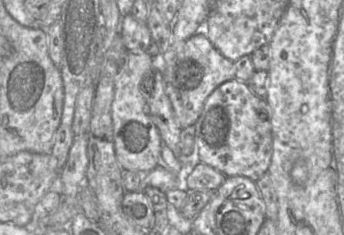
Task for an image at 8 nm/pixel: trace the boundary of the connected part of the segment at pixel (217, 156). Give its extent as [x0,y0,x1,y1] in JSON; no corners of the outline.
[194,79,272,181]

